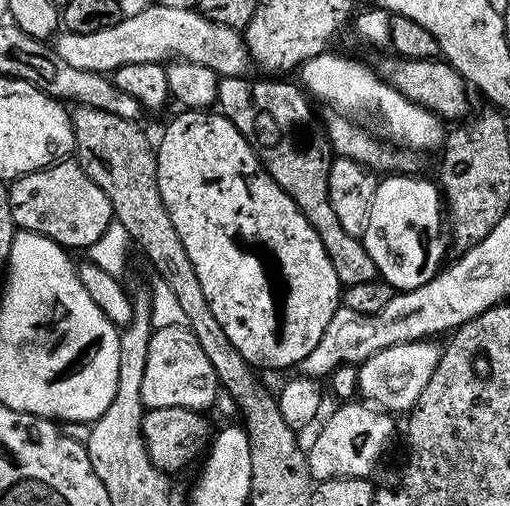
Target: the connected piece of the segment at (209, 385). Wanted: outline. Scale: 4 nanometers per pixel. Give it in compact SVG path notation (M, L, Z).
M171 324L159 326L153 331L148 340L148 364L144 368L144 381L140 384L143 407L155 410L156 408L188 408L199 412L209 411L209 406L220 395L218 377L212 368L212 360L200 348L200 340L185 324Z

